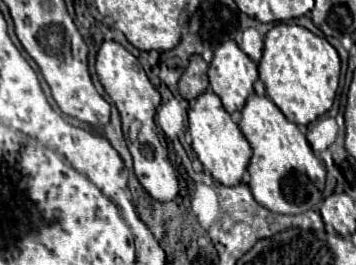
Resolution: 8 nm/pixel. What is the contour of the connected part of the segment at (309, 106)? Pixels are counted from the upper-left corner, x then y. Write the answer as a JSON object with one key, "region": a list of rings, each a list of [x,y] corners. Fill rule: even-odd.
{"region":[[[279,22],[265,36],[263,56],[261,56],[261,62],[259,62],[259,78],[265,84],[267,96],[279,106],[279,110],[291,122],[295,122],[295,124],[311,124],[313,120],[323,116],[333,106],[335,92],[337,92],[337,86],[339,86],[339,54],[325,38],[315,36],[307,28],[297,26],[297,24]]]}

